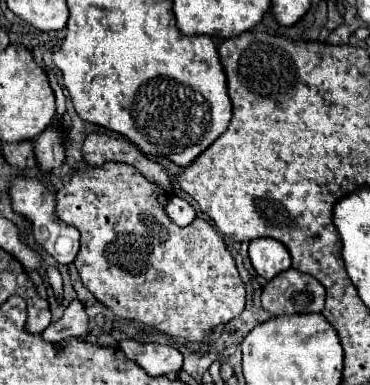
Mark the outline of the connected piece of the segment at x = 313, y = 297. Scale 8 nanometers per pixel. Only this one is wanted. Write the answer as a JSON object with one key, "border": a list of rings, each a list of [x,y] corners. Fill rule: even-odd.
{"border":[[[296,269],[276,275],[262,291],[262,307],[270,311],[270,315],[320,313],[324,299],[324,285],[316,277]]]}

